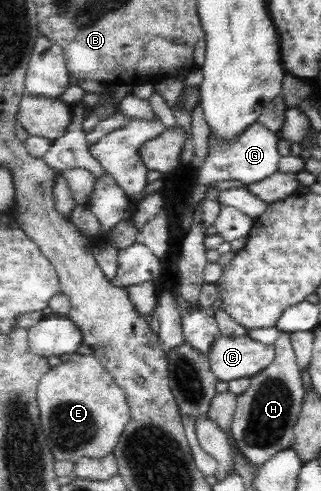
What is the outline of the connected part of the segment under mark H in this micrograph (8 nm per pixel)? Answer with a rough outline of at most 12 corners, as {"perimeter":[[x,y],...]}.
{"perimeter":[[290,332],[250,378],[233,446],[262,466],[292,446],[305,393]]}

